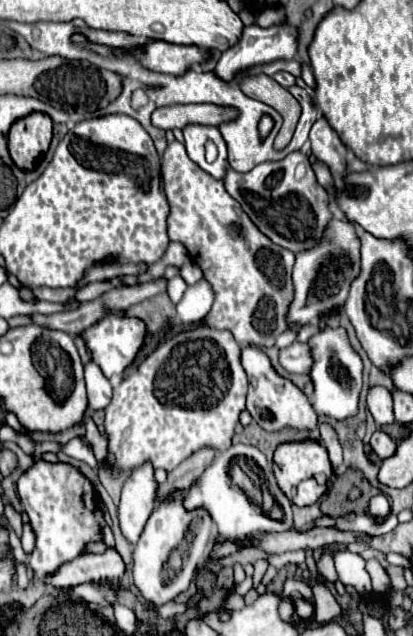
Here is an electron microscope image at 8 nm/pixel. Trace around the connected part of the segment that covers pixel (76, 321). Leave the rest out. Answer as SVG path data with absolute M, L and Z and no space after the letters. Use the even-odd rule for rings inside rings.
M119 264L111 266L111 268L89 268L87 274L79 280L79 306L75 310L65 310L59 314L51 314L51 316L43 316L43 314L33 314L33 320L41 326L53 328L53 330L63 330L69 332L71 336L81 334L81 328L87 328L89 324L95 324L97 320L101 320L101 316L105 316L105 308L129 308L137 302L143 302L147 298L153 298L161 292L167 292L167 278L155 278L149 280L145 284L135 284L135 286L125 286L121 284L121 272L119 272Z

